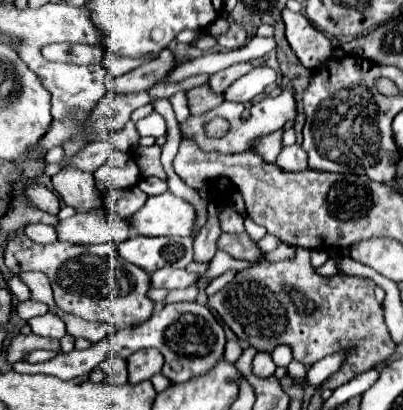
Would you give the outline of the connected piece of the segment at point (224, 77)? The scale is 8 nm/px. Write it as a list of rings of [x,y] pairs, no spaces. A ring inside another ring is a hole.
[[[250,62],[234,64],[234,66],[230,66],[230,68],[222,70],[222,72],[216,72],[214,76],[210,76],[208,86],[210,86],[212,94],[224,94],[224,90],[226,90],[234,80],[238,80],[240,76],[244,76],[244,74],[250,72],[250,70],[252,70],[252,64],[250,64]]]

